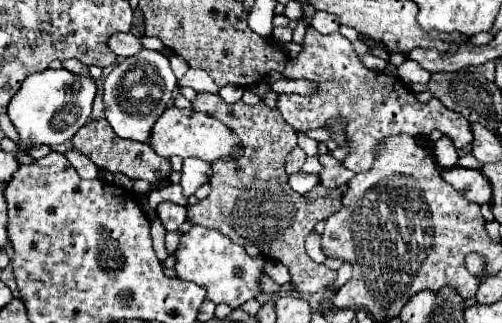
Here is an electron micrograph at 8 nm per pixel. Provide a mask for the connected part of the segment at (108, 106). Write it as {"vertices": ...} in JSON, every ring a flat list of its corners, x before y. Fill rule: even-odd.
{"vertices":[[140,49,136,55,122,59,104,79,104,113,114,133,124,139,148,141,150,129,172,101,178,81,170,69,170,61,162,51]]}

